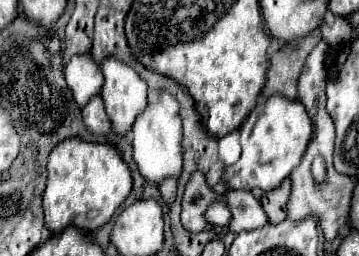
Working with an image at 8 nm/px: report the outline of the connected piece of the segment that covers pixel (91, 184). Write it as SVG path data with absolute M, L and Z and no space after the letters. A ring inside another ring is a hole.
M66 138L48 156L48 182L44 192L44 216L50 232L74 224L86 232L102 228L132 190L132 174L120 152L108 142L84 142Z

